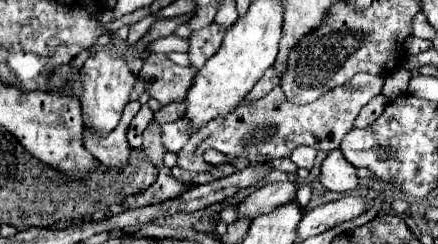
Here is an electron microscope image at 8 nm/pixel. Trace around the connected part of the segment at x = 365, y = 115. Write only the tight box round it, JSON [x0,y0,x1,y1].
[353,94,387,128]

